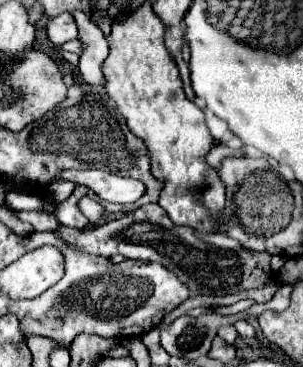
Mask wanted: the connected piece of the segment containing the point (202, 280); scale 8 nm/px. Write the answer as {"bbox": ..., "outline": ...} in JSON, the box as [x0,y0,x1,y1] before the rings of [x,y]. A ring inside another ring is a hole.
{"bbox":[18,203,274,295],"outline":[[[156,203],[142,205],[136,211],[124,213],[118,219],[106,221],[102,225],[96,225],[84,231],[66,227],[58,223],[54,215],[44,211],[18,211],[18,217],[30,223],[36,233],[42,233],[42,231],[60,233],[60,237],[80,253],[90,253],[100,257],[112,257],[120,253],[126,259],[162,263],[170,271],[174,271],[180,277],[180,281],[190,287],[192,293],[210,291],[212,295],[228,295],[228,293],[238,293],[248,289],[260,289],[274,279],[274,271],[270,267],[270,259],[272,259],[270,253],[258,253],[248,249],[240,249],[240,251],[214,249],[212,245],[206,245],[198,237],[194,237],[192,227],[170,223],[166,211]]]}

